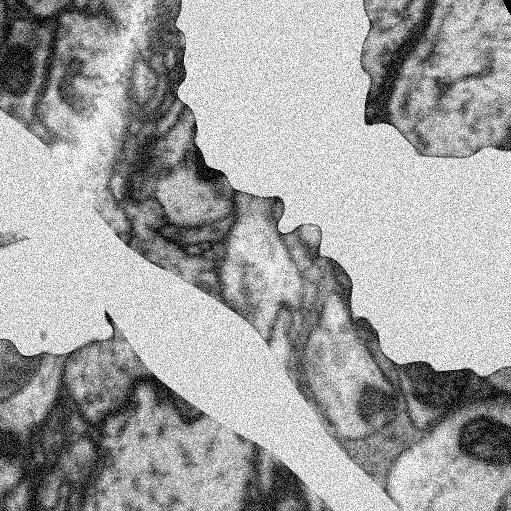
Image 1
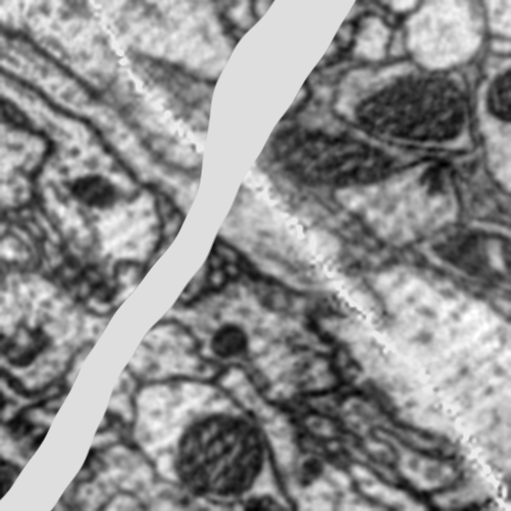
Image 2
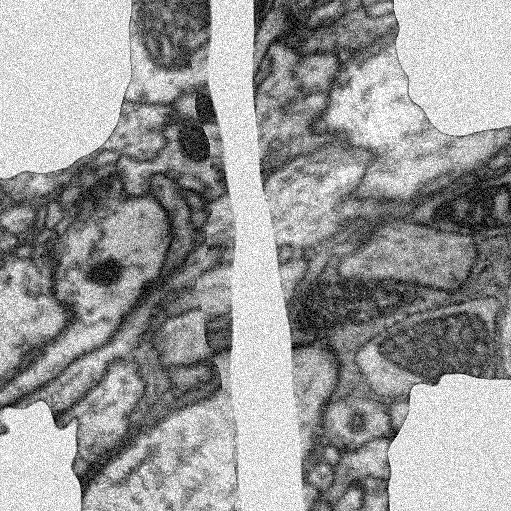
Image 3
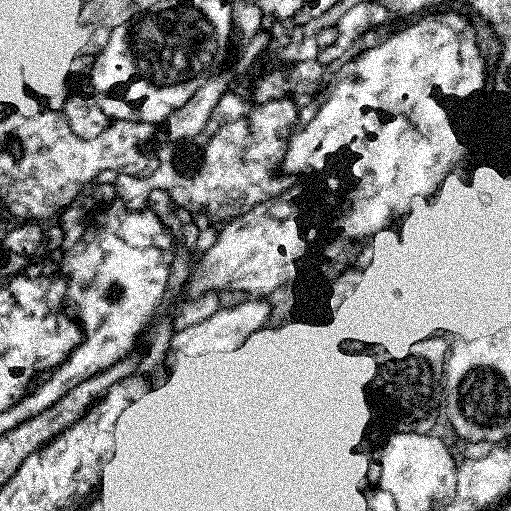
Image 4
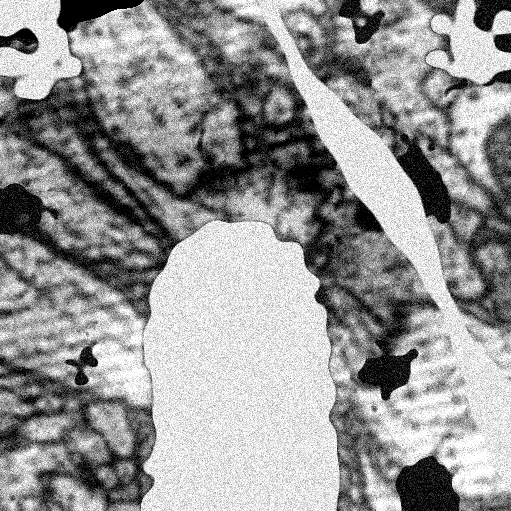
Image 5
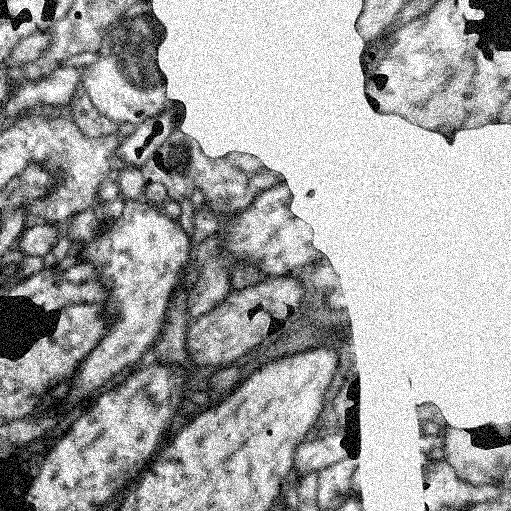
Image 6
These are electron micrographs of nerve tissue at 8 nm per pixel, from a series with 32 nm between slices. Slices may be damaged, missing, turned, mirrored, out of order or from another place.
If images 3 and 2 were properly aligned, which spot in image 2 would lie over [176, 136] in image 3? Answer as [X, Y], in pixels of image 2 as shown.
[210, 348]

